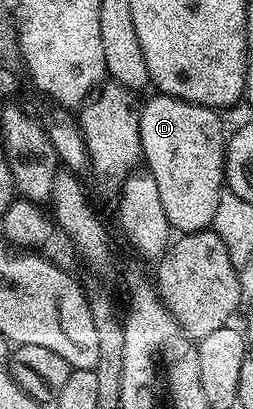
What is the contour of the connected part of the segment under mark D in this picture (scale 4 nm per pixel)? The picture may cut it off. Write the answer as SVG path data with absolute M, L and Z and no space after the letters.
M154 94L140 108L140 143L144 162L149 165L149 175L155 179L167 214L169 226L180 234L198 233L210 228L219 205L219 197L225 190L224 167L227 129L224 129L216 110L187 103L165 94Z

